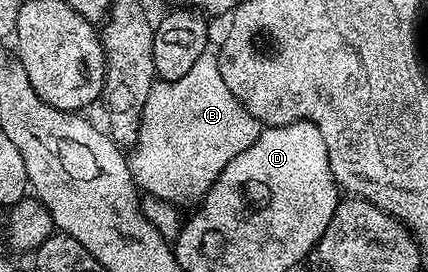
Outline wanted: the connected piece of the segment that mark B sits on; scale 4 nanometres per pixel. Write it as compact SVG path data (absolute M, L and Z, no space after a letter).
M209 48L201 52L185 76L172 82L156 80L153 84L149 100L145 100L145 108L141 112L139 135L129 150L127 166L131 170L131 179L144 195L152 194L175 206L186 208L190 202L198 203L207 195L217 176L221 176L225 164L229 164L233 156L241 156L241 152L245 152L245 148L257 140L260 129L260 122L239 103L233 92L229 92L221 76L218 53Z

